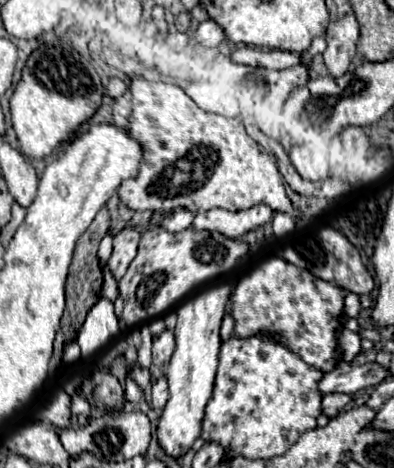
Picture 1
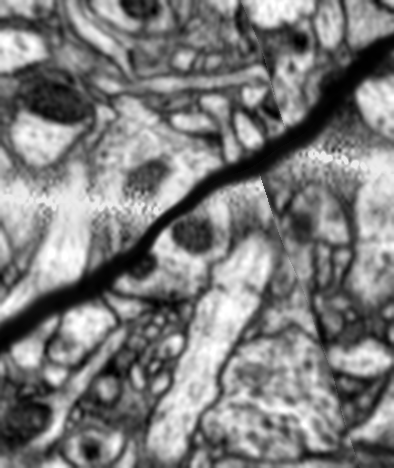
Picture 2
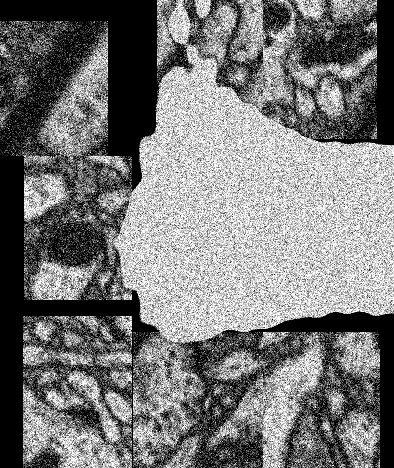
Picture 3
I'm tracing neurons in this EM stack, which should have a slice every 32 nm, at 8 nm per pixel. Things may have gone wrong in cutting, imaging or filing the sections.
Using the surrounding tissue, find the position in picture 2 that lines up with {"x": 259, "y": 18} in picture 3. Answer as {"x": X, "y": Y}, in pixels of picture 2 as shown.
{"x": 86, "y": 321}

